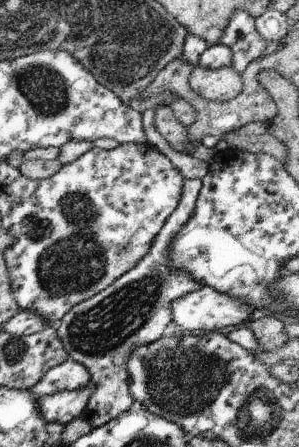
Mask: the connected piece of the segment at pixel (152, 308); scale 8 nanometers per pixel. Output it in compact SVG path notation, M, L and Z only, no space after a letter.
M185 179L180 205L157 235L150 253L112 286L72 307L56 326L57 335L70 359L87 367L96 385L88 405L80 415L94 428L105 426L130 409L133 393L127 363L132 352L137 347L157 342L170 321L173 321L174 302L205 286L201 280L194 279L190 271L180 271L174 267L171 258L171 244L193 217L203 185L201 179Z

